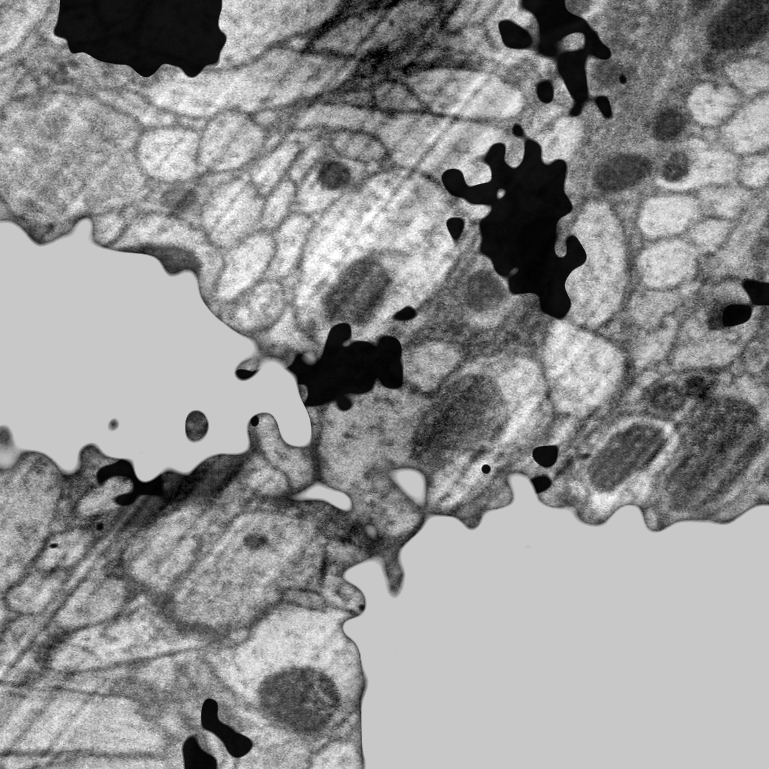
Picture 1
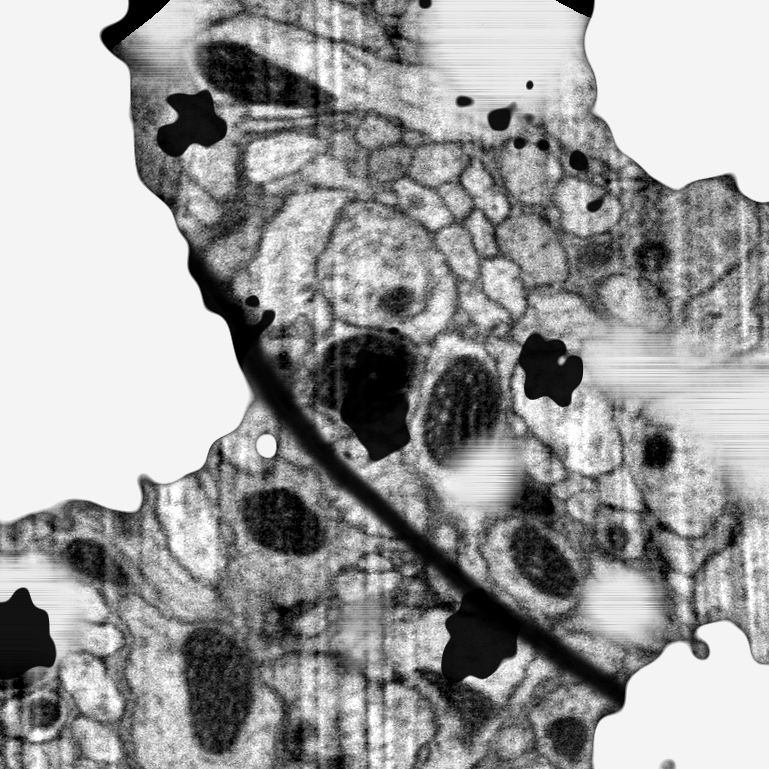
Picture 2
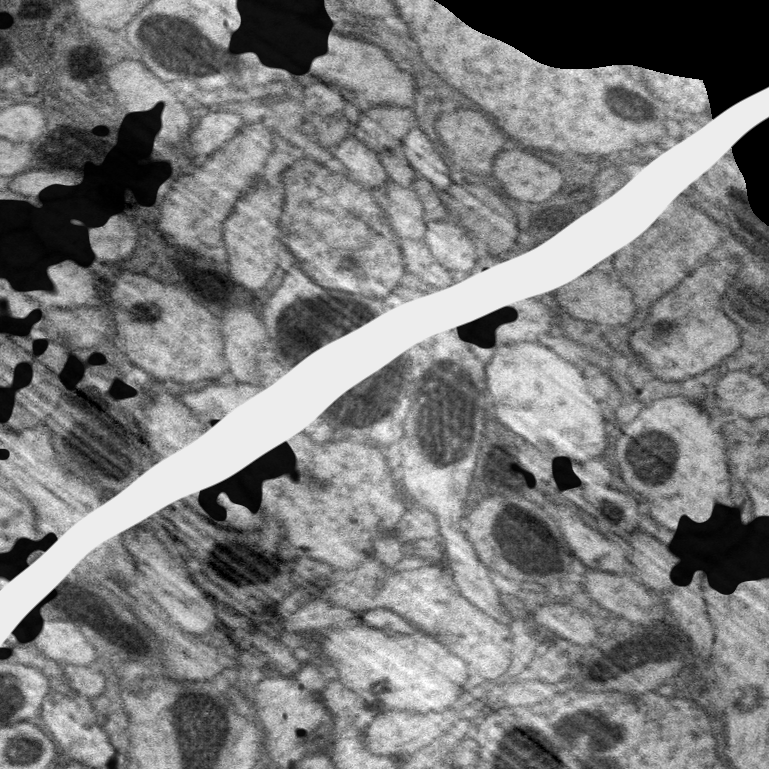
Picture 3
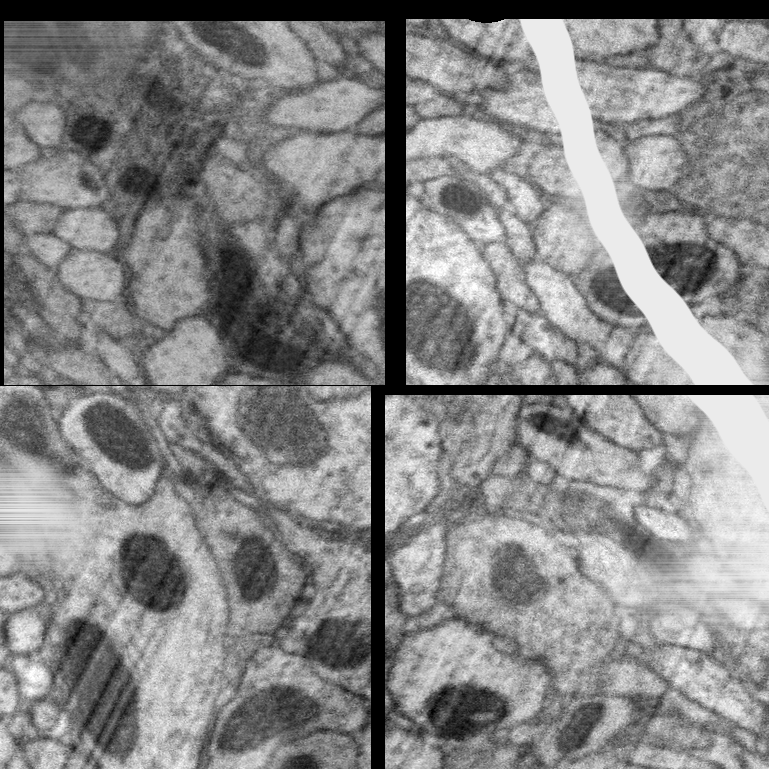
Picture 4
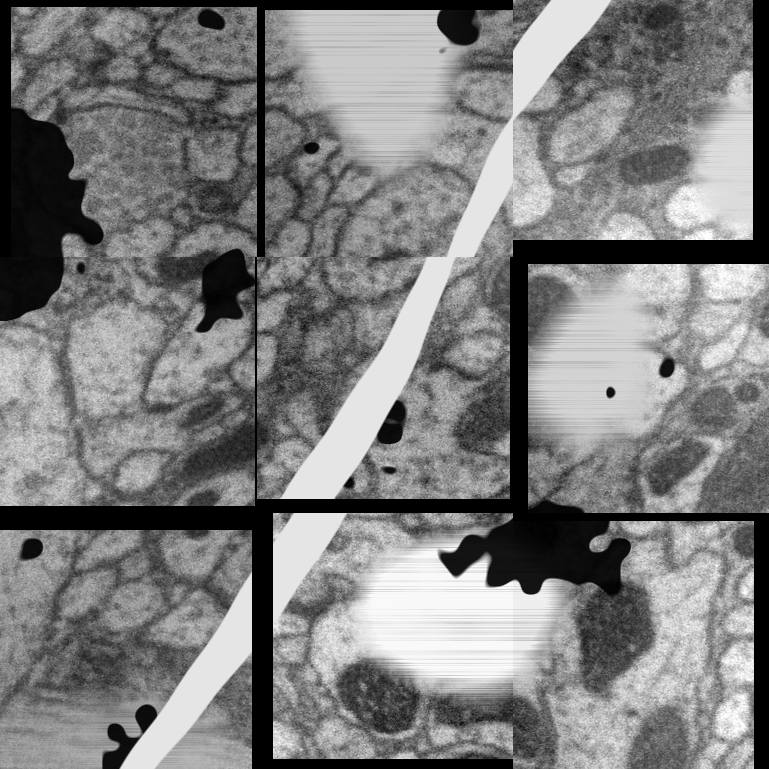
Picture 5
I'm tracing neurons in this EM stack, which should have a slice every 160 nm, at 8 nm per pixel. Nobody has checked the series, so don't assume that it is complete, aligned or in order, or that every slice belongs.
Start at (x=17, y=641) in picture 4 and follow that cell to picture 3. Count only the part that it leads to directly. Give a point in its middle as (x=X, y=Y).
(x=84, y=741)

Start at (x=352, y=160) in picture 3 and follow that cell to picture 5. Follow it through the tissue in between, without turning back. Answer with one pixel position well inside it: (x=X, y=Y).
(x=354, y=183)

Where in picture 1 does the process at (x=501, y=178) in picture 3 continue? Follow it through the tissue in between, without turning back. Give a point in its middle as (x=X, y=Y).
(x=168, y=154)

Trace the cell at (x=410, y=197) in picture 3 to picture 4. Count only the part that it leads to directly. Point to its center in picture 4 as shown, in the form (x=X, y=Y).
(x=511, y=282)

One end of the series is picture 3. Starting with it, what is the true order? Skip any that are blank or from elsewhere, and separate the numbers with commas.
3, 2, 5, 1, 4

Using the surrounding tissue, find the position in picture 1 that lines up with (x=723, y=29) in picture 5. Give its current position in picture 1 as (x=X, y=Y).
(x=688, y=40)

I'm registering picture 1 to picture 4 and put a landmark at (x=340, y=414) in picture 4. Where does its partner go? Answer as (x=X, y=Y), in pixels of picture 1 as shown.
(x=406, y=417)

